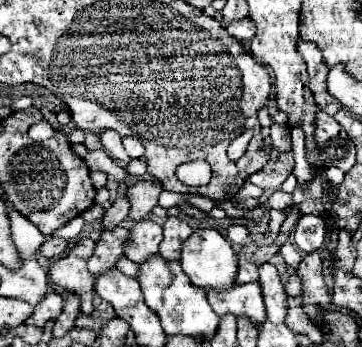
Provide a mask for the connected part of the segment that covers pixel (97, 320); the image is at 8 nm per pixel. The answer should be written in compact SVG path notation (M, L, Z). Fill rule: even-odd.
M96 296L93 304L93 316L81 314L81 316L77 318L77 322L75 322L77 328L93 328L93 330L99 330L107 320L116 317L113 307L100 297Z

